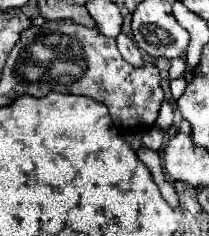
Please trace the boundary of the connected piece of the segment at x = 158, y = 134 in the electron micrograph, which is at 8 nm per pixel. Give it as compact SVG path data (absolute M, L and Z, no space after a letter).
M154 125L143 135L142 141L143 145L154 151L159 151L164 147L165 132L158 126Z

